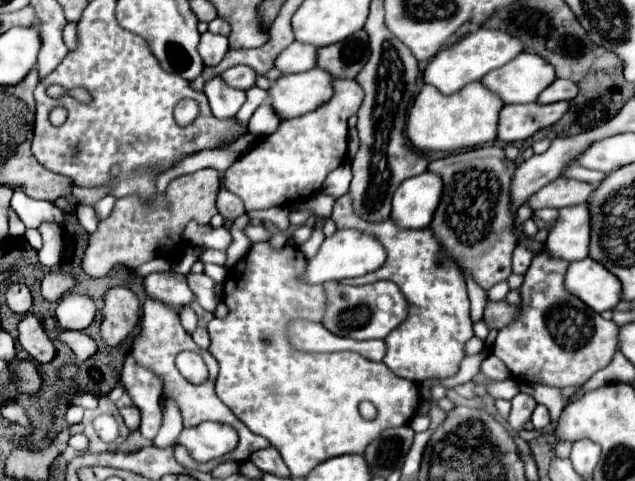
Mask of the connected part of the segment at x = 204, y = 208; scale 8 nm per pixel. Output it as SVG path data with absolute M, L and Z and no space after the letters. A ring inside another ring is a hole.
M197 170L193 174L187 176L179 176L175 180L171 180L171 184L167 186L167 192L159 196L159 202L155 202L155 206L143 206L143 202L139 202L136 195L126 196L115 202L115 208L111 212L111 216L98 225L97 232L89 235L89 246L87 246L83 257L83 270L89 276L101 278L105 276L115 264L123 264L127 268L139 268L145 258L179 258L185 246L183 240L183 228L189 220L197 220L197 222L209 222L215 214L217 214L217 192L219 192L219 172L217 170Z

